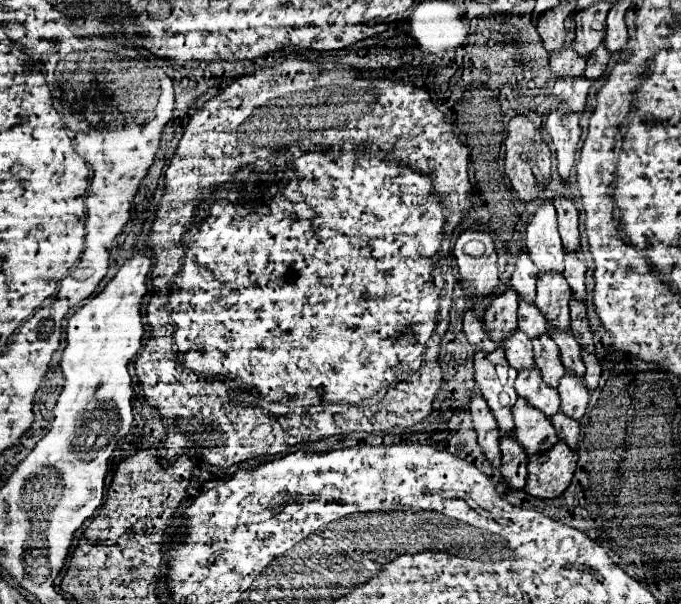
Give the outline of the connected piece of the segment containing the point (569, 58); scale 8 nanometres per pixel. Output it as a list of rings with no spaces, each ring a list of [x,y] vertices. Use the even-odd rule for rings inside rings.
[[[570,44],[568,48],[560,48],[550,54],[550,68],[554,76],[570,76],[570,74],[582,76],[586,68],[586,60],[588,56],[578,54],[574,50],[574,44]]]

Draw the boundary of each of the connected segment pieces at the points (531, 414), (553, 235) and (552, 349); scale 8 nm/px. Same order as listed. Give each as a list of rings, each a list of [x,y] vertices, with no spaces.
[[[518,398],[512,406],[514,414],[514,436],[524,446],[528,454],[546,452],[556,444],[558,434],[550,422],[550,418],[534,408],[528,400]]]
[[[542,200],[526,228],[526,244],[532,256],[532,262],[538,266],[538,272],[564,268],[564,246],[558,234],[556,210],[552,202]]]
[[[540,334],[532,340],[532,344],[534,344],[534,364],[542,370],[544,382],[556,388],[560,376],[564,376],[564,366],[556,342],[550,336]]]

